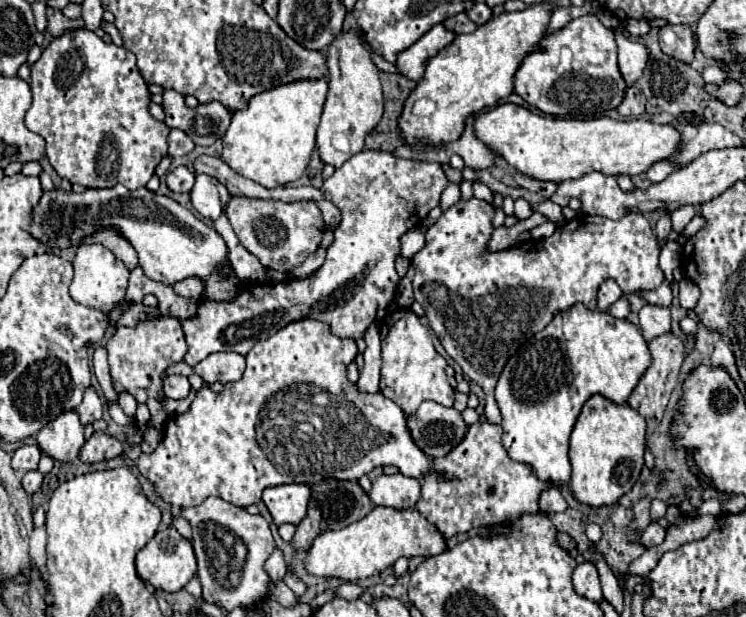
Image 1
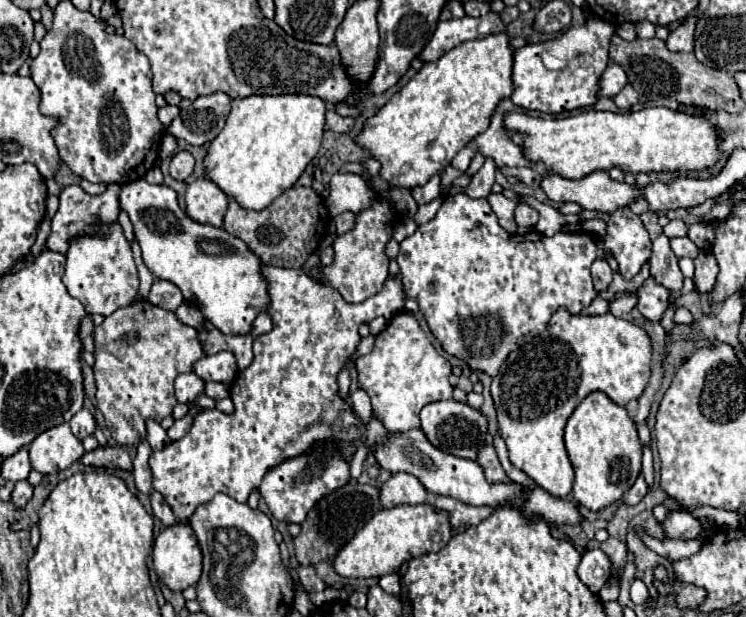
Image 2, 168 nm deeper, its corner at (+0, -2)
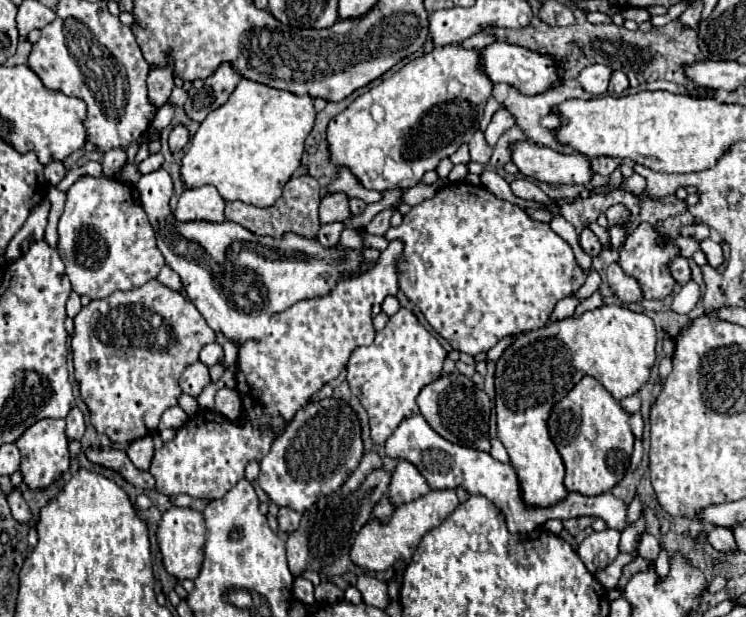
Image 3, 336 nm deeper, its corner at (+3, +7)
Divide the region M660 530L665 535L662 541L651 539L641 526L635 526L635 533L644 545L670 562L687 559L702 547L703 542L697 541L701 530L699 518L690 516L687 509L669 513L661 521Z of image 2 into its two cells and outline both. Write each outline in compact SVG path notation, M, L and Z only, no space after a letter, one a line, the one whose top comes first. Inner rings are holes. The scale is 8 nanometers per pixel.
M687 509L684 511L671 512L661 521L661 532L667 539L697 539L700 534L701 525L699 518L689 515Z
M635 526L635 533L648 549L670 560L670 562L679 559L687 559L687 557L700 551L703 544L702 541L697 541L697 539L684 540L663 538L662 541L653 540L643 531L641 526Z

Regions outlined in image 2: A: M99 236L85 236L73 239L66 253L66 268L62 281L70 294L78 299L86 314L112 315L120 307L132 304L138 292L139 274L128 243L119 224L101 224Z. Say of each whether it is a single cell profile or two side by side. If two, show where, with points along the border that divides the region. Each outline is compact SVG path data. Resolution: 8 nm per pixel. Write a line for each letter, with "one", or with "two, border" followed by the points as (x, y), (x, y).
A: one

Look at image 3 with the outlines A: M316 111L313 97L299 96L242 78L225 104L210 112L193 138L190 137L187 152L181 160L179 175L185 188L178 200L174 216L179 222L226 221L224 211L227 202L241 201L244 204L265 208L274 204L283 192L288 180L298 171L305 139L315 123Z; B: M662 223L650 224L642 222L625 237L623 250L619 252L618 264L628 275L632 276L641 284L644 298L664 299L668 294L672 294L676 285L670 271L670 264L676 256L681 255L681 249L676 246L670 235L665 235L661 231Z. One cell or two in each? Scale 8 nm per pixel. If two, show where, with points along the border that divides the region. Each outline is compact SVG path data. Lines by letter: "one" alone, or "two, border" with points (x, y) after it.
A: two, border (185, 189), (209, 184), (215, 188), (226, 202)
B: one

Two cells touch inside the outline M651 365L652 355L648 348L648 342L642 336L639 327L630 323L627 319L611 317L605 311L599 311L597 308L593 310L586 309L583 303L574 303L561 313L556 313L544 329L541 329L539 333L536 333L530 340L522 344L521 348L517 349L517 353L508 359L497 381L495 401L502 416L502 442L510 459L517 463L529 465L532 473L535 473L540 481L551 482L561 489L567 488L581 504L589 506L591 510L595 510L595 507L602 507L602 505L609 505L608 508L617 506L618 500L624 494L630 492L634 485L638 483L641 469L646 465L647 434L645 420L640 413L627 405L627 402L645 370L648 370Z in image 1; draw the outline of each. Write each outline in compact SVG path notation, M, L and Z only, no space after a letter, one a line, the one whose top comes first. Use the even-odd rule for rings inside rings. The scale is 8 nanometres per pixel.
M574 303L556 313L544 329L522 344L517 353L508 359L497 381L495 401L502 416L502 442L510 459L529 465L540 481L566 489L571 479L568 443L584 403L592 395L602 395L619 405L627 404L633 389L651 365L648 342L639 327L627 319L611 317L597 308L586 309L583 303Z
M592 395L578 414L568 445L571 479L567 489L591 510L602 505L612 508L638 483L641 469L646 465L645 420L630 405L619 405L602 395Z

